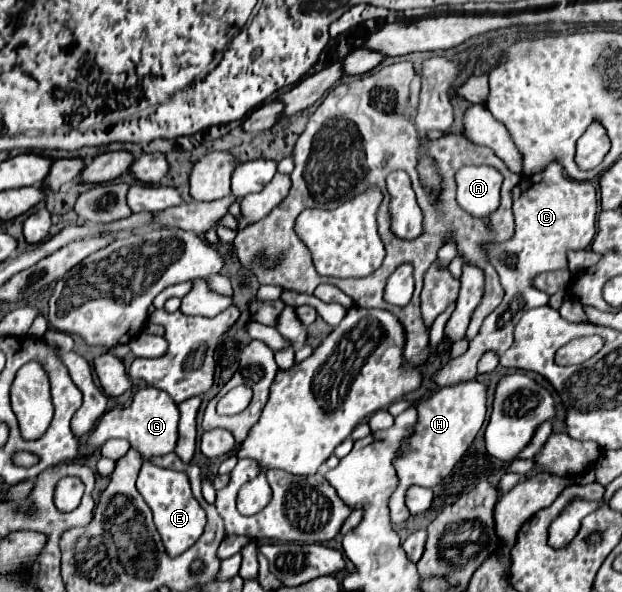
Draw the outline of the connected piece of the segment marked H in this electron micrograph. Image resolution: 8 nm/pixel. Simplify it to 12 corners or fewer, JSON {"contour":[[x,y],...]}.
{"contour":[[487,385],[441,387],[419,403],[395,461],[391,521],[409,519],[411,485],[435,487],[487,417]]}

